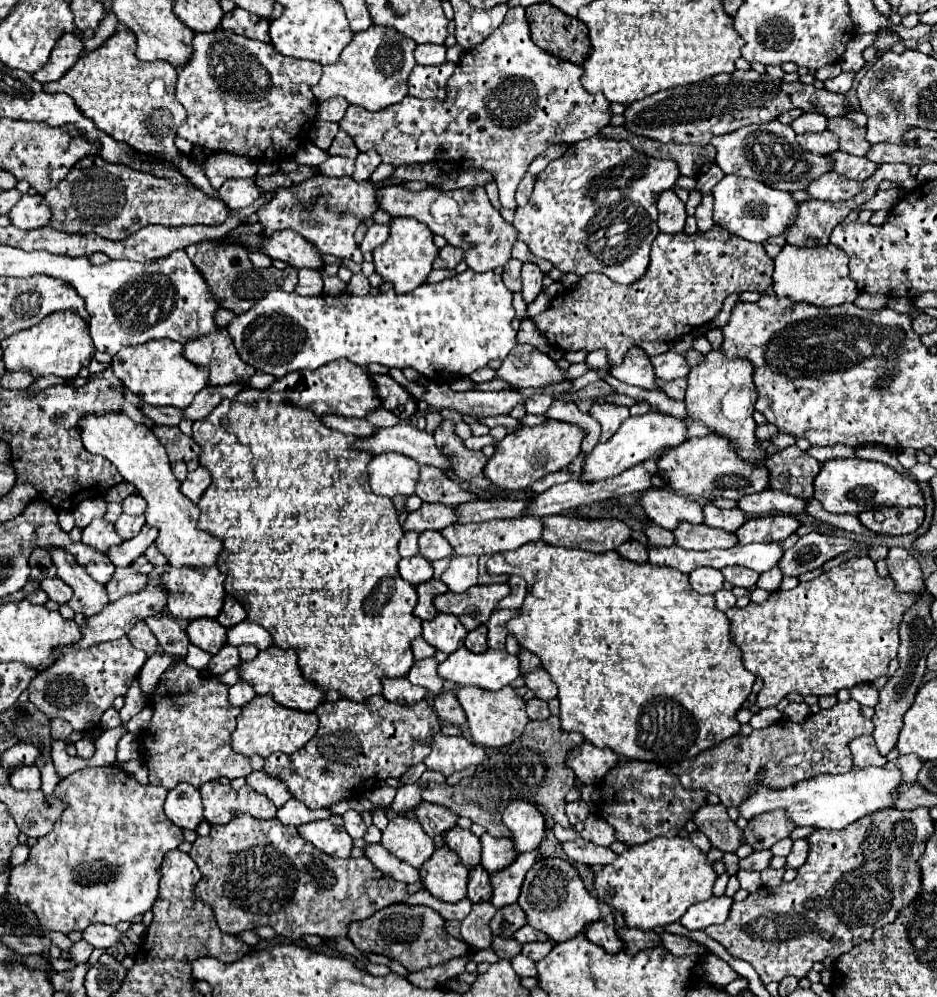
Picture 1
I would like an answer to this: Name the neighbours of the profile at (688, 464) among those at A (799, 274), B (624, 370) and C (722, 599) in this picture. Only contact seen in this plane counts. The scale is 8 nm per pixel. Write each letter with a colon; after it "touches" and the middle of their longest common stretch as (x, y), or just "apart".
A: apart
B: apart
C: apart

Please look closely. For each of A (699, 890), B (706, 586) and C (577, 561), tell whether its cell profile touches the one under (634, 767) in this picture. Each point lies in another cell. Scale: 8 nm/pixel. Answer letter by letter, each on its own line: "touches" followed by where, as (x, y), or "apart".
A: touches (652, 839)
B: apart
C: touches (644, 761)

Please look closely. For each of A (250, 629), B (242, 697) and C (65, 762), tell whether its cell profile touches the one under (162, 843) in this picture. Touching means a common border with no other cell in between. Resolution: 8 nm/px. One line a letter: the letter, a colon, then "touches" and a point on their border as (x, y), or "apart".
A: apart
B: apart
C: touches (71, 773)

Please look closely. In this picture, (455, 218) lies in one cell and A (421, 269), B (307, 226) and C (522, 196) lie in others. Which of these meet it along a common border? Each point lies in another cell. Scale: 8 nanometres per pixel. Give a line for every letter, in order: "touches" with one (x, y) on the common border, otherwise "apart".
A: touches (417, 219)
B: touches (378, 196)
C: apart

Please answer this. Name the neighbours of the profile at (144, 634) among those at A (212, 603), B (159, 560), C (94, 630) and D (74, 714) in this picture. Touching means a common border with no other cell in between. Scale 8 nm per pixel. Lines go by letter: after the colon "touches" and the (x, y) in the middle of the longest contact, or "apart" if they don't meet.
A: apart
B: apart
C: touches (135, 626)
D: touches (137, 647)

